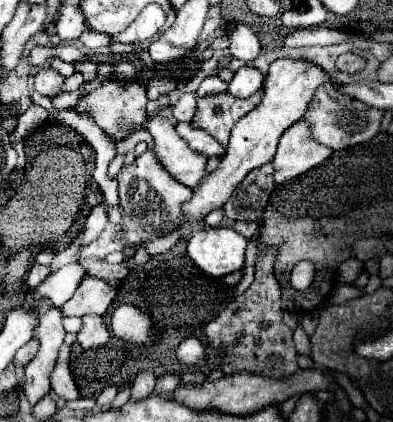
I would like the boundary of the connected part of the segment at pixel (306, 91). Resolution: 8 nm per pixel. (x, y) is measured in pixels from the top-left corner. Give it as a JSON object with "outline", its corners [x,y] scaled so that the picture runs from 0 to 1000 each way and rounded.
{"outline":[[[710,137],[684,156],[684,175],[674,180],[674,199],[669,199],[669,237],[628,270],[618,275],[588,313],[583,341],[578,341],[578,360],[562,374],[557,393],[506,436],[506,445],[491,455],[486,474],[476,474],[466,483],[461,498],[461,536],[476,521],[517,521],[537,498],[562,493],[588,460],[598,455],[598,445],[608,441],[608,431],[644,403],[659,398],[669,384],[690,384],[705,355],[705,336],[710,322],[746,299],[751,289],[761,289],[802,223],[802,213],[812,204],[822,204],[842,180],[832,180],[832,171],[786,147],[786,142],[751,142],[751,137]]]}

